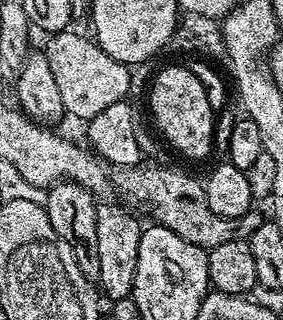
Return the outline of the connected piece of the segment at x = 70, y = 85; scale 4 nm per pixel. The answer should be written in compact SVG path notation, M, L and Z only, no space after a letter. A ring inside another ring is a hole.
M75 30L55 32L44 45L44 51L49 64L52 65L52 75L60 89L60 98L64 101L67 113L81 122L96 118L102 110L112 106L112 102L127 99L130 92L130 72L127 65L116 62L89 35L81 36Z

